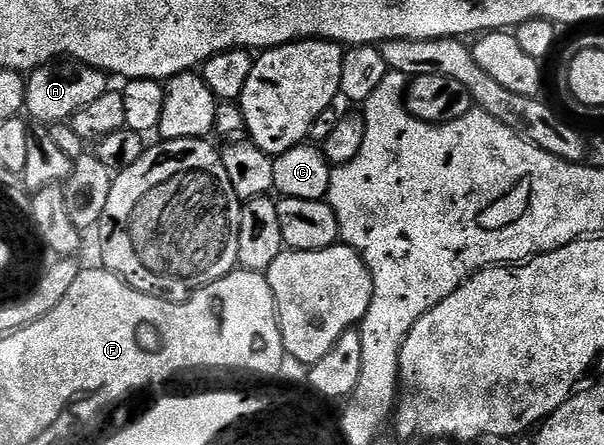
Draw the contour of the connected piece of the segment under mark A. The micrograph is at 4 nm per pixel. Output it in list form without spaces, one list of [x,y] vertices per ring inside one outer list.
[[[74,60],[38,66],[36,70],[26,75],[25,81],[27,84],[23,101],[25,114],[35,124],[67,122],[74,114],[93,104],[93,100],[105,96],[109,89],[108,75],[102,70]]]

